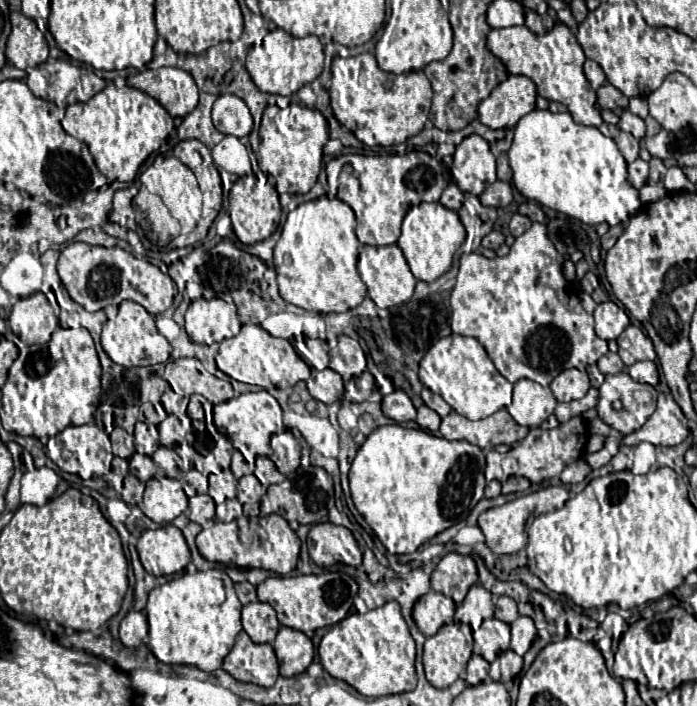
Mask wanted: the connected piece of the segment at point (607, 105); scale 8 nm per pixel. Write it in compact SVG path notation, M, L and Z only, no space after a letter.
M604 83L596 93L598 93L598 105L600 105L600 109L618 111L618 109L628 107L628 99L616 87L612 87L610 83Z

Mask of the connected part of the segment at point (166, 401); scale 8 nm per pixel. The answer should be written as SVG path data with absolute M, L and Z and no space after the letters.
M168 389L161 397L161 403L168 414L177 414L179 395L172 389Z

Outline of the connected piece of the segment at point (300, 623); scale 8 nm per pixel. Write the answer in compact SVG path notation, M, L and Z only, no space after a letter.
M326 571L320 575L268 577L258 585L258 601L270 603L276 609L280 625L308 635L316 629L336 625L338 621L342 621L348 615L356 593L356 581L350 575L336 571Z

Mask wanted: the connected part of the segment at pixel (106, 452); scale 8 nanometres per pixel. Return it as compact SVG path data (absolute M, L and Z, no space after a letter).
M70 425L62 433L49 439L46 454L62 471L88 480L90 477L102 477L110 471L112 444L106 431L96 425L80 425L80 427Z

